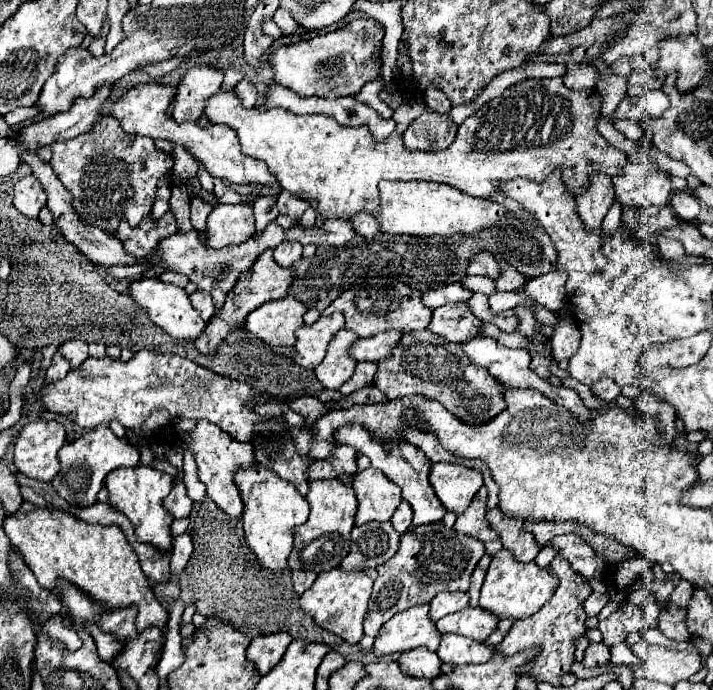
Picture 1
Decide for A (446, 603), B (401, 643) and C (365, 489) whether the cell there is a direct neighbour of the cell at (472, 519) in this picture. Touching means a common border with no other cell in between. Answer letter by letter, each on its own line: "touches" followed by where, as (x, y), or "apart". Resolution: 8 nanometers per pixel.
A: apart
B: apart
C: apart

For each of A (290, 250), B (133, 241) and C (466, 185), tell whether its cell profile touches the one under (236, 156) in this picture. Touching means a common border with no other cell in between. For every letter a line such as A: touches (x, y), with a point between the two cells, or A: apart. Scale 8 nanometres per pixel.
A: apart
B: apart
C: touches (244, 153)

